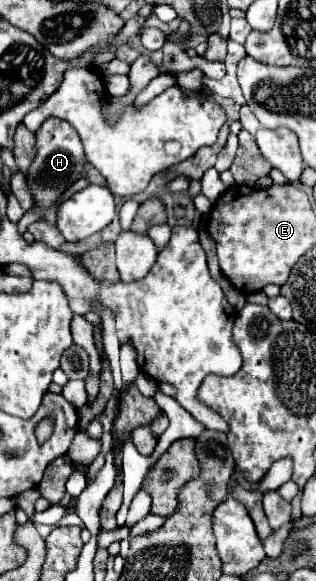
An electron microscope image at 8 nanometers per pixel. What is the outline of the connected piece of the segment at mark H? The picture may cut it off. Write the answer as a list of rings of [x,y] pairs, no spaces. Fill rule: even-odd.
[[[46,119],[44,125],[36,131],[36,157],[26,173],[26,185],[34,199],[34,209],[30,213],[24,213],[24,217],[18,221],[18,231],[24,233],[30,223],[38,221],[52,205],[58,203],[58,199],[64,195],[66,187],[72,185],[76,179],[82,177],[86,167],[86,157],[80,139],[76,137],[72,125],[68,125],[62,119]]]

